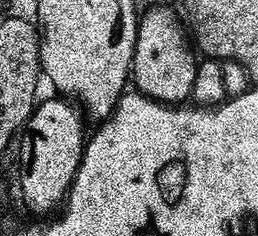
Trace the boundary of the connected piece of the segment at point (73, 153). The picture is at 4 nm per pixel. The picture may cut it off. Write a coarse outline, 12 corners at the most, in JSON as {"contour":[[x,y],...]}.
{"contour":[[43,101],[24,129],[20,192],[63,209],[84,161],[85,113]]}

